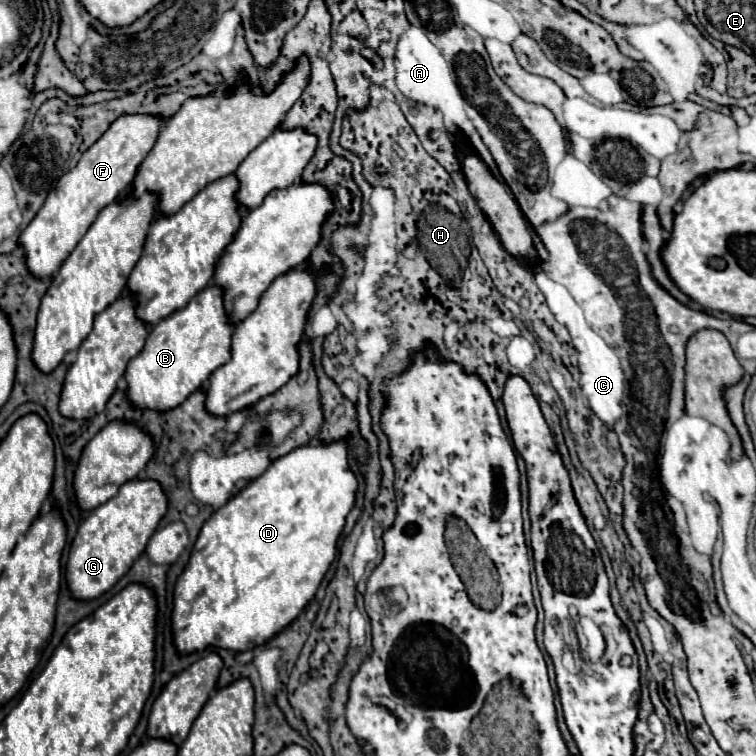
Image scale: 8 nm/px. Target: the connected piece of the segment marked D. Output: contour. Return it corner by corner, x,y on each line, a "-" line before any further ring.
337,440
291,450
291,454
271,462
239,496
221,506
203,524
189,562
175,582
171,632
177,654
191,654
205,648
253,650
293,622
315,596
319,582
335,560
337,538
355,504
355,490
357,478
347,464
347,444
345,440

